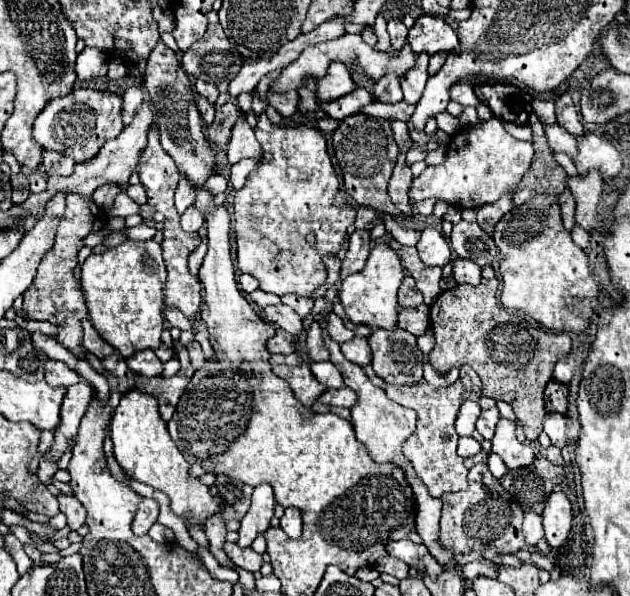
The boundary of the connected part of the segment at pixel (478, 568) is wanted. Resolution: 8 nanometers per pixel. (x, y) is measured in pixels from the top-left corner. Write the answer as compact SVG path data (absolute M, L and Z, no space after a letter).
M474 560L462 568L462 576L470 578L470 580L474 580L478 576L496 578L496 574L498 574L498 568L490 560Z

